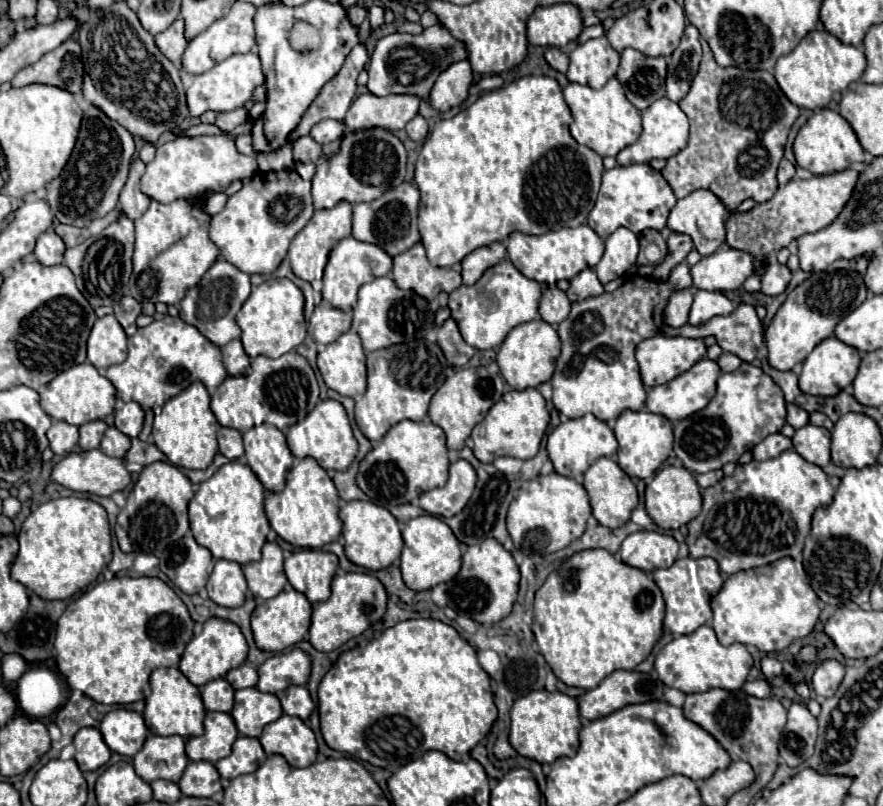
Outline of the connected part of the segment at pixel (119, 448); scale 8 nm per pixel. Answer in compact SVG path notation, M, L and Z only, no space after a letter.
M109 427L103 435L101 441L101 451L109 457L117 457L123 459L127 455L127 451L131 449L131 439L127 435L123 435L121 431L117 431L115 427Z

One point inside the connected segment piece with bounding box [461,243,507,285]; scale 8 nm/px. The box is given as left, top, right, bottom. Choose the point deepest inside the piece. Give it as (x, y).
(475, 264)

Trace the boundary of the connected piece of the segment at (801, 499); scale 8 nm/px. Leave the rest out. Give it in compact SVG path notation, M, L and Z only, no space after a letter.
M787 449L775 459L767 461L749 461L747 465L737 465L731 477L723 477L715 487L707 487L703 491L703 511L697 519L693 519L687 529L687 545L689 555L693 559L711 557L719 563L719 569L727 575L747 567L761 567L773 563L781 557L797 559L803 551L805 537L811 529L811 515L817 507L829 505L833 499L833 487L823 473L821 467L807 463L797 451Z

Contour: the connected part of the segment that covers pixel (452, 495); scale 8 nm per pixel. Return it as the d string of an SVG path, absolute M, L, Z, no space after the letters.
M459 459L451 463L449 481L445 483L445 487L425 491L419 497L419 507L431 515L453 517L459 511L463 511L463 507L471 499L475 483L477 483L477 473L473 465L467 463L465 459Z

